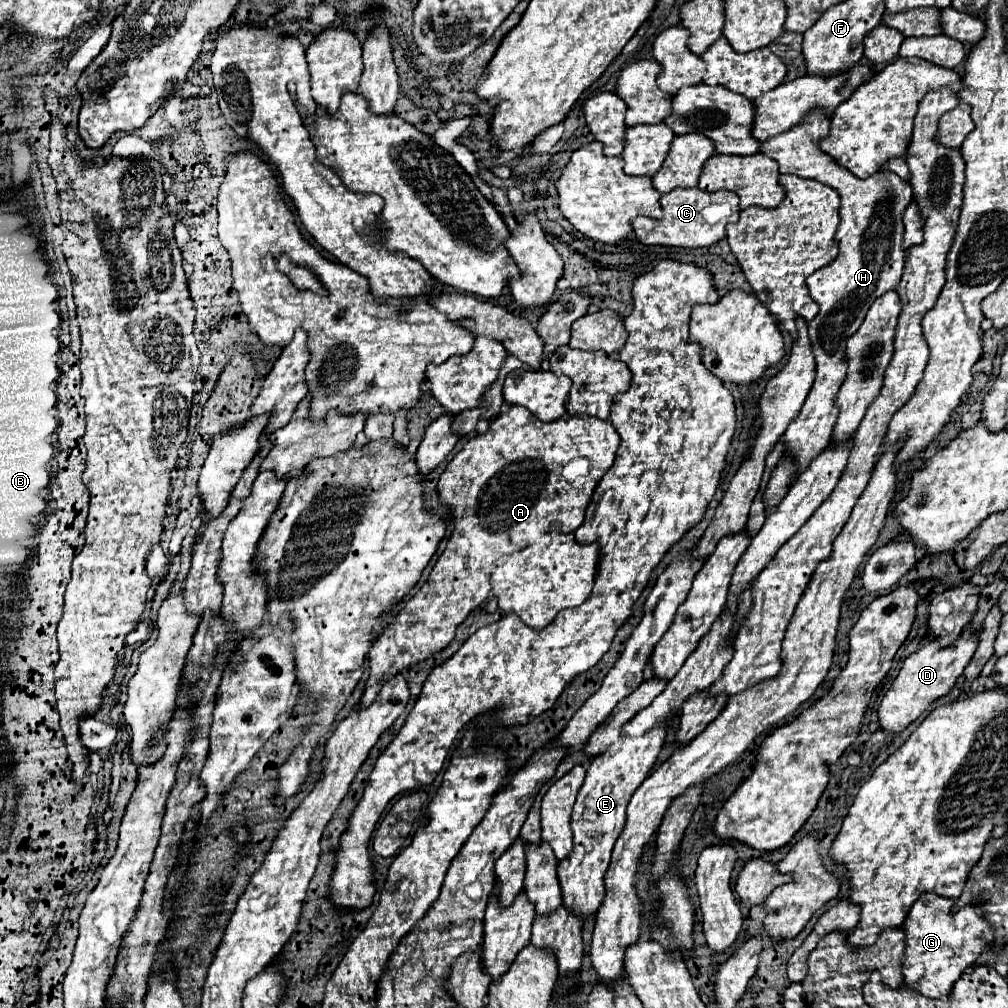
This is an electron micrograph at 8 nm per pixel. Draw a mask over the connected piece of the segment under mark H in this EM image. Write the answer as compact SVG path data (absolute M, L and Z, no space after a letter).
M812 111L804 123L796 123L792 131L776 135L760 145L760 151L772 157L780 165L780 173L814 179L836 189L840 195L840 227L836 241L840 253L834 263L818 269L806 279L812 299L820 305L820 313L808 323L810 343L816 357L816 381L806 397L796 419L788 425L786 453L796 457L800 473L812 463L812 459L830 445L832 427L836 425L836 395L844 381L848 365L844 363L844 347L850 335L860 329L868 307L886 291L892 291L904 269L902 249L902 213L912 199L912 187L890 171L874 173L870 179L858 179L844 167L838 167L834 159L820 151L820 141L828 135L830 117L824 111Z

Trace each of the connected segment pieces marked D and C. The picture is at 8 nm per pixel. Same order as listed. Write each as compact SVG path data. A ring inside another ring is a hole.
M960 635L950 647L940 649L938 641L932 639L926 643L922 649L912 653L890 689L886 691L880 707L878 707L878 723L880 729L886 733L900 733L906 729L910 723L914 723L936 699L948 695L948 691L956 685L958 677L962 675L964 667L970 663L974 651L978 647L978 635Z
M698 187L694 189L674 189L660 197L660 205L664 211L662 219L636 217L632 219L634 235L644 245L662 245L662 247L710 247L724 237L724 229L728 223L736 223L740 215L738 195L732 191L714 191L706 193Z

